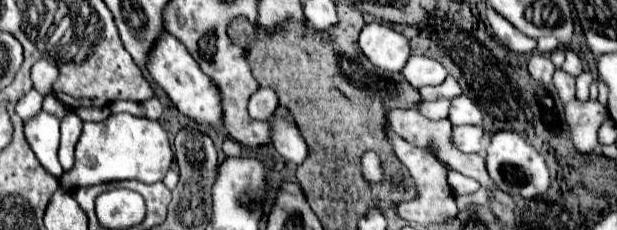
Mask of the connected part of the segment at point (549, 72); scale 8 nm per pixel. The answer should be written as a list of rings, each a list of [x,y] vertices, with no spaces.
[[[533,53],[531,59],[529,59],[529,73],[535,81],[539,83],[551,83],[553,81],[553,73],[555,73],[555,67],[553,63],[549,61],[547,55],[541,55],[541,53]]]

